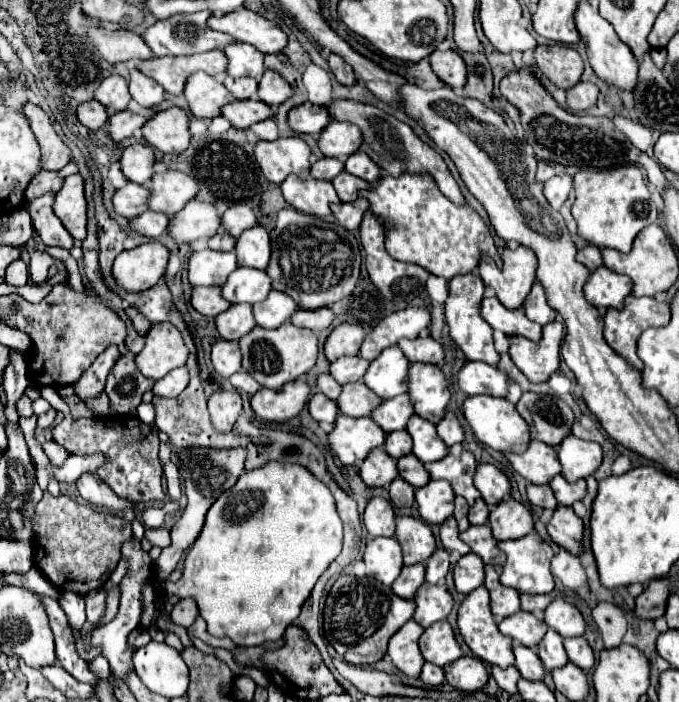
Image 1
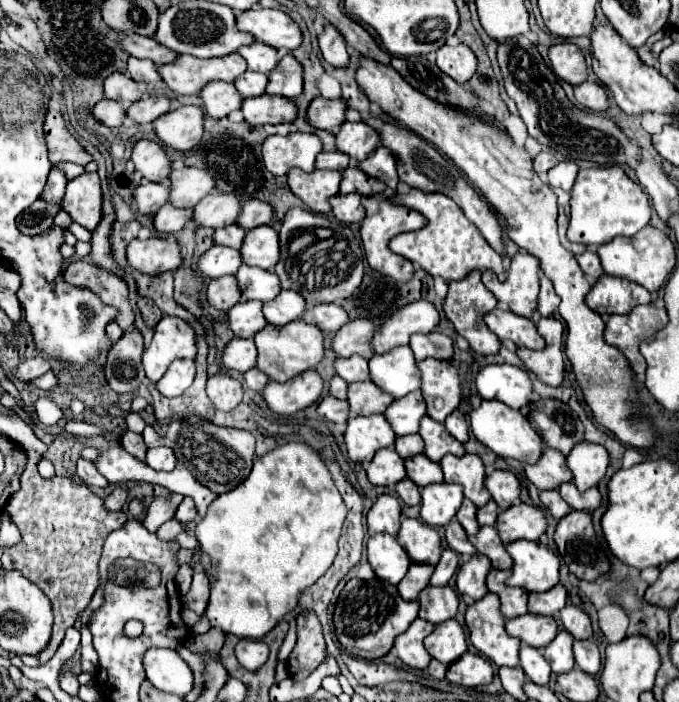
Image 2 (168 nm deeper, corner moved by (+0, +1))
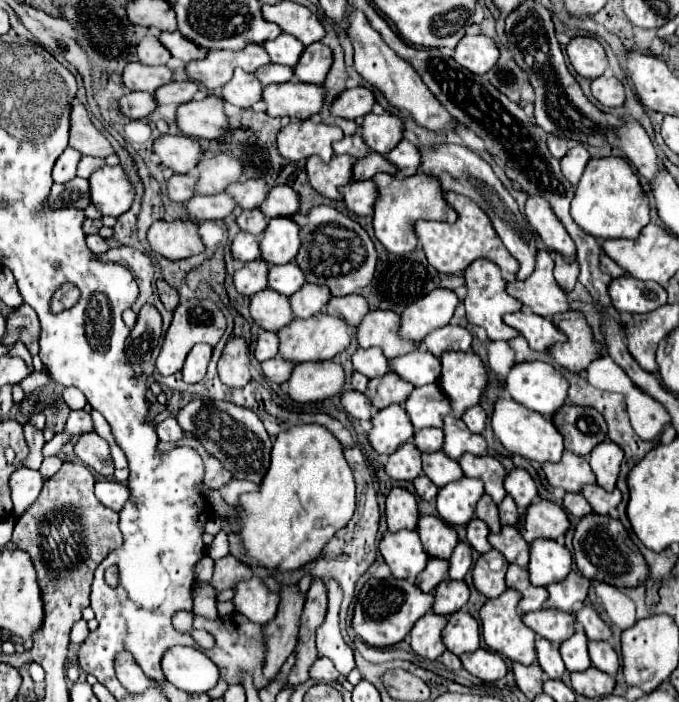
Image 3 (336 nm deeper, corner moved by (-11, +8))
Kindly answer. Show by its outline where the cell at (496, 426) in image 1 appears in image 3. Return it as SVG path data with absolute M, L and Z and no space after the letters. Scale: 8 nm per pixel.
M511 397L497 399L497 403L493 407L493 415L491 415L491 427L493 427L493 433L497 435L497 439L501 441L501 445L509 453L523 455L523 457L527 457L531 461L539 461L539 463L545 463L545 461L557 463L561 459L563 437L559 435L555 425L547 417L523 407L521 403L515 403Z

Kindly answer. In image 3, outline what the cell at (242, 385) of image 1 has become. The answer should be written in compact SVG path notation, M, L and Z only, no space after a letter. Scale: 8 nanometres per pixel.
M279 355L273 357L273 359L269 359L269 361L263 361L263 363L261 363L263 375L265 375L269 381L277 383L277 385L283 385L283 383L289 379L293 367L295 367L295 363L285 361L285 359L279 359Z

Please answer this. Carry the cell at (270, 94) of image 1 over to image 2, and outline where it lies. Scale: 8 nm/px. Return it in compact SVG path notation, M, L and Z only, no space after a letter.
M292 54L282 56L280 66L276 66L276 70L272 70L272 74L268 76L268 88L266 94L276 94L276 96L286 96L286 98L296 98L302 94L302 66L300 62L296 62L296 58L292 58Z

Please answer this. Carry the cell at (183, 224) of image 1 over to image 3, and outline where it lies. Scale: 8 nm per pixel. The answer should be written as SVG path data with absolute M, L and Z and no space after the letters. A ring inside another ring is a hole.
M245 179L227 187L227 193L237 201L237 207L245 211L245 209L255 209L261 205L261 201L267 195L267 187L261 179ZM255 197L257 197L257 205L255 205Z

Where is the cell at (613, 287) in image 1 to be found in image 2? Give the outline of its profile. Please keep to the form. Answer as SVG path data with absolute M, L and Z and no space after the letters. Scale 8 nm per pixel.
M604 274L588 292L586 304L598 314L628 314L638 304L650 304L650 292L636 282Z

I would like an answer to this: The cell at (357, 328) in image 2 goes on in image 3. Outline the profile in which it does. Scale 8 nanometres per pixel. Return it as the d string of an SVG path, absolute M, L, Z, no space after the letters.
M369 311L357 327L357 341L363 349L381 347L387 359L405 355L419 347L419 343L407 343L397 335L399 315L393 311Z

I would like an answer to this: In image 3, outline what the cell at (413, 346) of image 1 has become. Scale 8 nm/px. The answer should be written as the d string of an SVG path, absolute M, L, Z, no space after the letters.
M445 325L441 329L431 331L423 339L423 343L435 357L441 357L441 353L445 351L469 351L471 339L473 337L467 329L457 327L457 325Z

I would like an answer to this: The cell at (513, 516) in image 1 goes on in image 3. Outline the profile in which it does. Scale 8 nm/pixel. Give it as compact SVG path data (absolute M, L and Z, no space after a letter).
M539 499L535 503L531 503L531 507L525 509L525 513L521 515L519 523L517 523L519 533L523 535L523 539L527 543L531 543L533 539L557 539L559 535L563 535L569 529L569 519L567 513L563 511L563 507Z

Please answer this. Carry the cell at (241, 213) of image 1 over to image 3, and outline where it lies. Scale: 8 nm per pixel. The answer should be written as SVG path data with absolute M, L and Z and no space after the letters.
M287 185L273 187L259 209L263 211L263 215L267 219L291 217L293 213L299 211L299 195L291 187L287 187Z

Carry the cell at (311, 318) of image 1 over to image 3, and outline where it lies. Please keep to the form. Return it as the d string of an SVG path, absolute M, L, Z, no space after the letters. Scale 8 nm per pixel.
M345 295L345 297L331 297L325 313L343 319L347 325L355 327L367 315L367 301L361 295Z

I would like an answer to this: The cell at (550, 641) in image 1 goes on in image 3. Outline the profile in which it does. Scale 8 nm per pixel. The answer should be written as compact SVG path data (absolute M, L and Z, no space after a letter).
M581 627L575 631L575 635L561 643L559 651L567 671L585 671L587 667L591 667L591 659L587 655L587 635L583 635Z

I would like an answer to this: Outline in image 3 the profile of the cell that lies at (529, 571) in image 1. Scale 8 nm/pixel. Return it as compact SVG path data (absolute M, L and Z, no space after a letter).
M535 539L531 547L529 561L529 579L533 585L549 585L567 577L573 565L573 557L565 545L559 545L553 539Z

